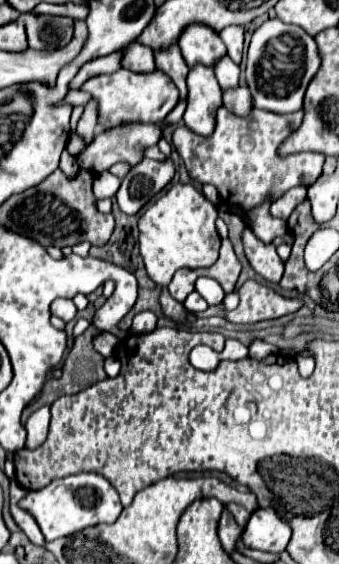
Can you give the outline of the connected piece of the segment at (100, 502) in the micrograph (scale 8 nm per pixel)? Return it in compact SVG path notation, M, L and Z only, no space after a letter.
M79 472L65 478L55 478L41 490L29 490L19 500L17 506L27 510L35 518L47 542L63 538L63 536L71 536L87 526L111 524L117 520L117 516L123 510L115 488L103 476L91 474L91 472Z

